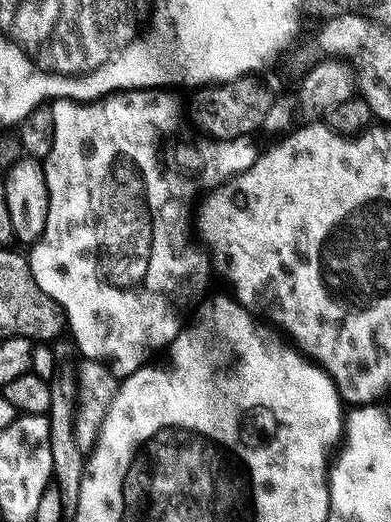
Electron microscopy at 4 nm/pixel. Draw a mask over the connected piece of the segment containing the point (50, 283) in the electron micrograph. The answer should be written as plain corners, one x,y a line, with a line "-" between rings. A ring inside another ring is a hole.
169,88
117,90
95,102
77,102
73,98
58,98
51,106
54,114
54,138
50,154
43,160
49,197
47,224
43,228
43,236
38,242
33,243
27,254
31,276
35,276
35,284
39,284
39,288
43,288
43,292
47,292
51,300
55,300
55,304
65,315
68,333
80,357
101,362
118,380
135,372
140,366
146,365
150,359
168,348
175,340
175,336
186,325
191,311
206,297
205,289
209,286
209,274
211,278
211,263
208,253
191,237
191,211
194,209
195,199
202,192
222,186
224,182
230,182
232,178
239,176
239,172
247,172
247,168
255,164
259,153
259,146
256,146
253,143
254,139
249,136
188,138
185,135
185,110
181,107
180,100
173,94
176,93

